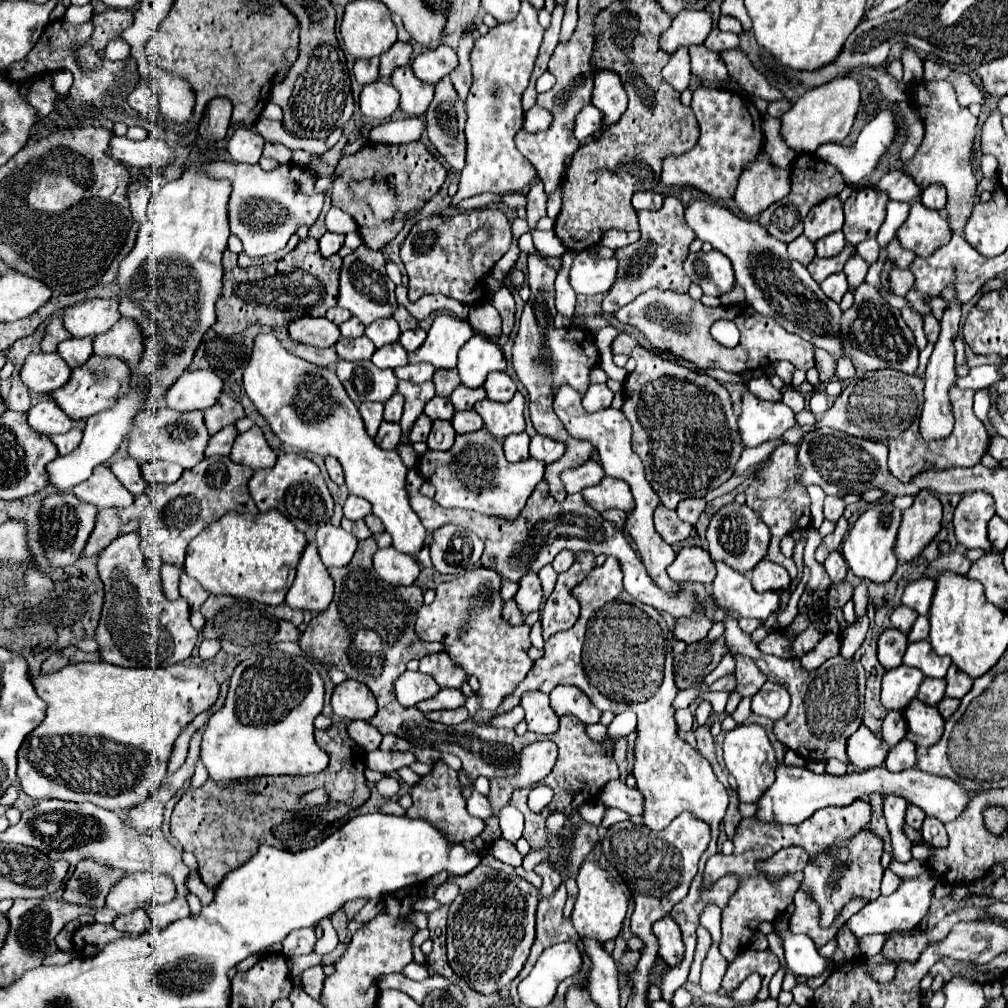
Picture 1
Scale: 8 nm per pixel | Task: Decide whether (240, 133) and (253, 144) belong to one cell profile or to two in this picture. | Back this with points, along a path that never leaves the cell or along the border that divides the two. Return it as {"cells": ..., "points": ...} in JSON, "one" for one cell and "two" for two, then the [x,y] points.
{"cells":"one","points":[[248,139]]}

